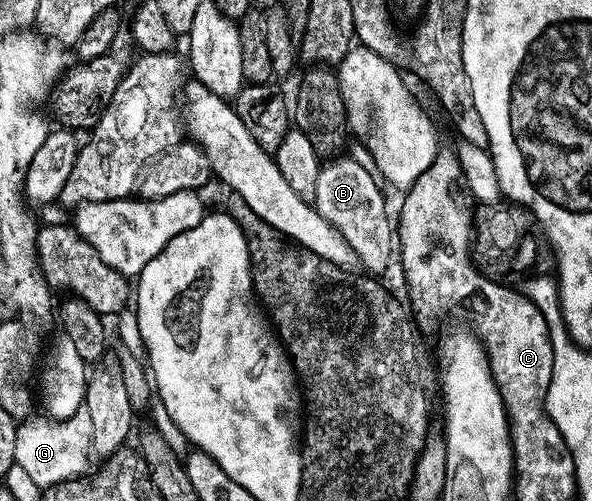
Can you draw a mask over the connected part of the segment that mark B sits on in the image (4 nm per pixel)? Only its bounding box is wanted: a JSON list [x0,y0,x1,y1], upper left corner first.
[312,158,395,272]

